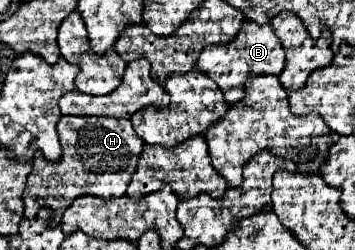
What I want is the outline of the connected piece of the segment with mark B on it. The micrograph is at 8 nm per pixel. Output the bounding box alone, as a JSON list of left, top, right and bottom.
[197,19,285,103]

